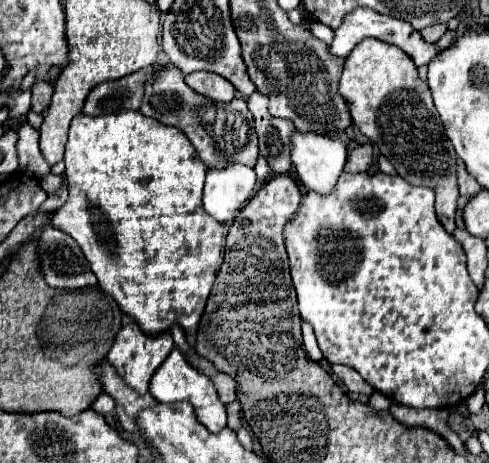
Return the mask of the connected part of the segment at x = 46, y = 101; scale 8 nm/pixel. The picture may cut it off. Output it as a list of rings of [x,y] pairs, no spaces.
[[[46,81],[36,83],[36,87],[32,87],[32,111],[42,113],[50,105],[52,93],[54,93],[54,87],[50,83]]]

